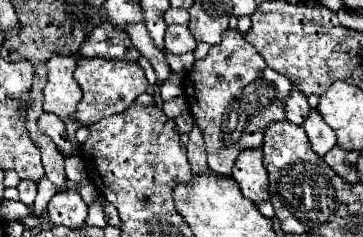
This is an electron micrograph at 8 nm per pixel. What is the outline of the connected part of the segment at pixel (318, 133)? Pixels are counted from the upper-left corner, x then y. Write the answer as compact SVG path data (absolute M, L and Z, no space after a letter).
M310 108L302 128L306 130L308 134L308 140L312 144L312 150L318 154L318 156L324 156L330 148L336 146L336 134L334 130L322 120L320 112L316 108Z

